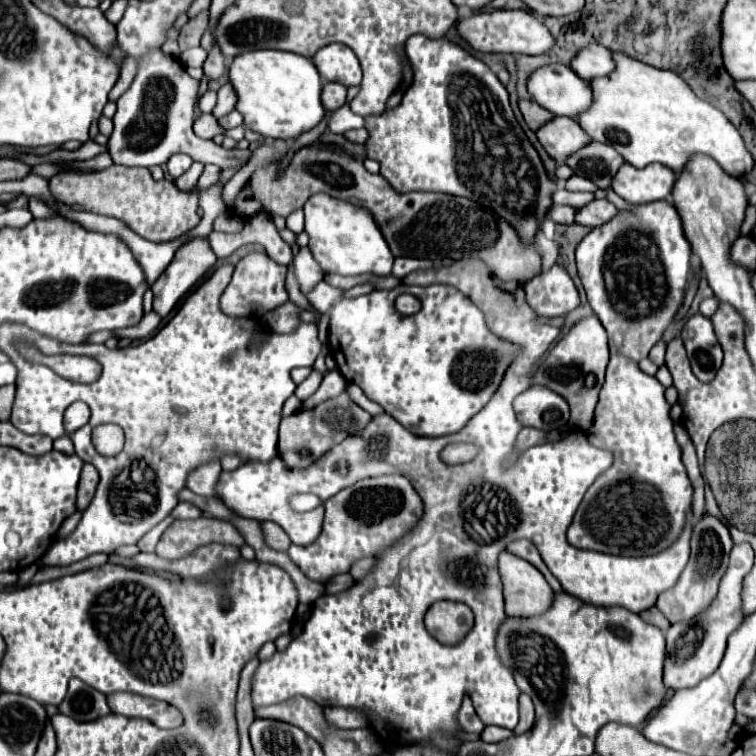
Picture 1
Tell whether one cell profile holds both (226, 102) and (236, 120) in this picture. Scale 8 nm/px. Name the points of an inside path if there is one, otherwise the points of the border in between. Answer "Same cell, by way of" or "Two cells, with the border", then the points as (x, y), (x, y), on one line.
Two cells, with the border (218, 119), (224, 117), (226, 114), (229, 114), (230, 112), (232, 112), (232, 110), (235, 109)

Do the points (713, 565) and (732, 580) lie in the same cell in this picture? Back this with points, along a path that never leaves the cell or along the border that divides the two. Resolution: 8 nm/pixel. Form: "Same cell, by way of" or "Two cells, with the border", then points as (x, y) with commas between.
Two cells, with the border (705, 609), (717, 596), (719, 583), (727, 570), (729, 555), (735, 543)

